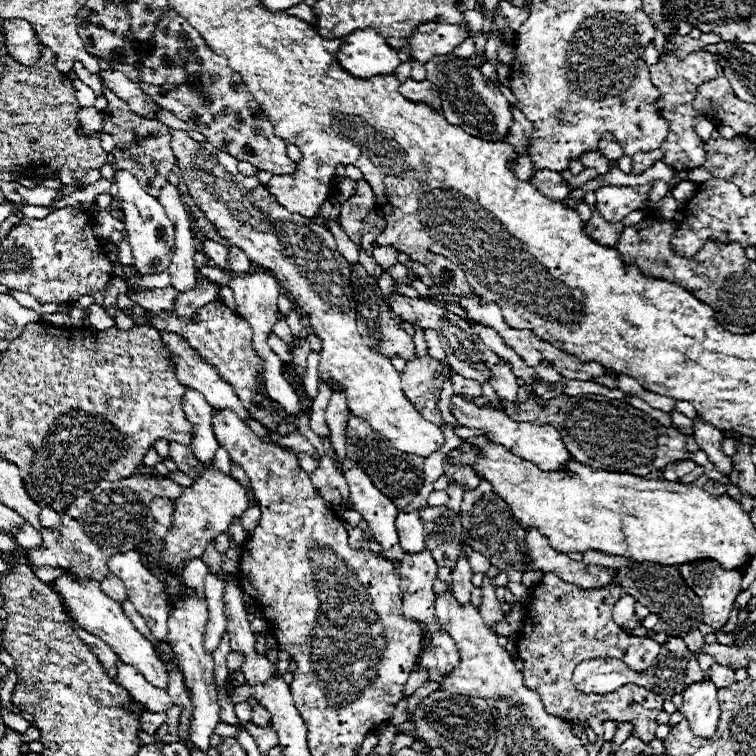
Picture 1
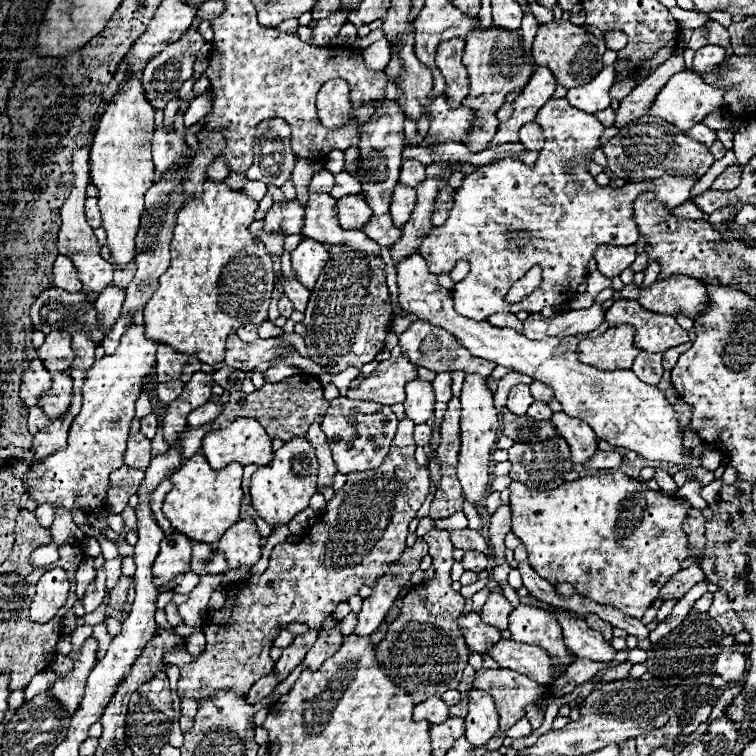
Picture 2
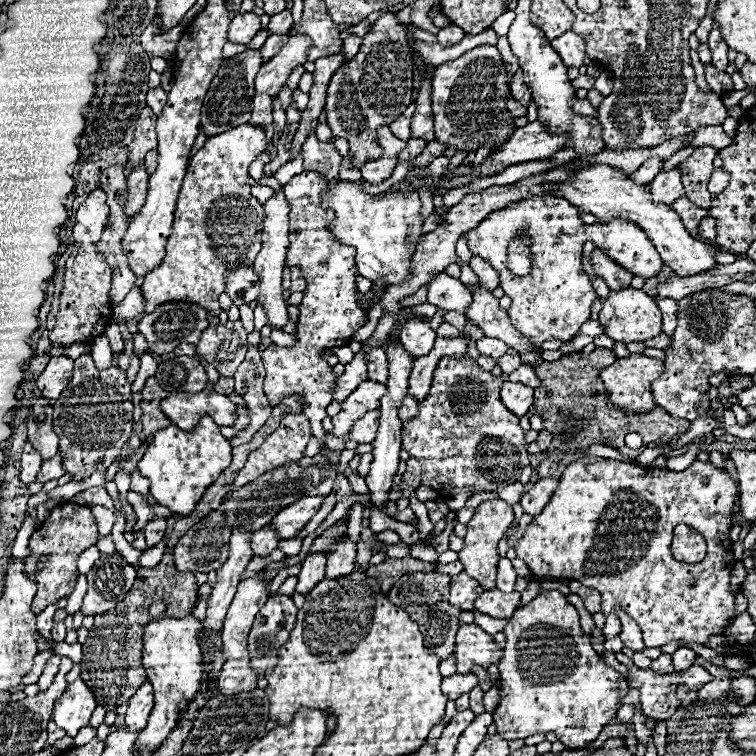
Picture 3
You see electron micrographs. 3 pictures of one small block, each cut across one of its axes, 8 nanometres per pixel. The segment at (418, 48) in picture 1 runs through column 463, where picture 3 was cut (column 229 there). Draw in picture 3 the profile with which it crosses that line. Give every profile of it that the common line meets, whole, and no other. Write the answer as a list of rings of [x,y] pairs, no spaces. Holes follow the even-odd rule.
[[[246,12],[246,14],[236,14],[234,20],[230,22],[230,28],[228,28],[228,42],[232,44],[248,44],[256,32],[260,30],[260,18],[252,12]]]

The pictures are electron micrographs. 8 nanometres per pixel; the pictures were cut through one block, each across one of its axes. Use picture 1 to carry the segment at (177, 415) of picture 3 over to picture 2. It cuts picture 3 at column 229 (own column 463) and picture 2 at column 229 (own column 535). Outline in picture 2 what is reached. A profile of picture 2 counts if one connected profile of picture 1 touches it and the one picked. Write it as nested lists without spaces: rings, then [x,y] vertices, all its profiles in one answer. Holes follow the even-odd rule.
[[[238,418],[230,426],[212,430],[202,438],[202,454],[210,462],[214,470],[222,470],[230,462],[240,462],[242,466],[246,464],[258,464],[264,466],[272,460],[272,438],[266,434],[266,430],[252,418]]]

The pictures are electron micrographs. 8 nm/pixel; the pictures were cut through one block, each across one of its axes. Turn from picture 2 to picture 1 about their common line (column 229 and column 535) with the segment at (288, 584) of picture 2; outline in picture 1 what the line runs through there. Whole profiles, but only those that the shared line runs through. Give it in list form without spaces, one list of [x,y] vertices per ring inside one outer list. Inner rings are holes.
[[[546,572],[544,578],[540,580],[540,584],[532,590],[532,602],[528,606],[524,628],[520,630],[520,638],[518,638],[518,656],[524,662],[522,674],[524,674],[526,688],[536,690],[540,694],[542,704],[548,714],[554,714],[556,718],[562,718],[562,720],[578,720],[584,726],[588,726],[586,722],[592,716],[602,722],[612,720],[612,722],[616,722],[616,726],[630,722],[634,726],[630,736],[636,736],[636,738],[642,738],[644,742],[648,742],[654,738],[654,730],[658,726],[654,720],[656,720],[656,714],[662,712],[662,704],[664,704],[662,696],[652,694],[652,690],[646,690],[644,686],[638,686],[638,684],[624,684],[622,688],[618,688],[610,694],[602,694],[602,696],[600,694],[582,694],[572,684],[574,668],[580,662],[590,660],[590,658],[618,658],[634,672],[646,672],[652,666],[652,662],[656,660],[658,650],[660,650],[660,644],[656,640],[630,636],[620,626],[614,624],[612,608],[622,596],[624,596],[624,592],[618,586],[610,586],[604,590],[580,590],[578,586],[572,586],[572,584],[560,580],[558,574]]]

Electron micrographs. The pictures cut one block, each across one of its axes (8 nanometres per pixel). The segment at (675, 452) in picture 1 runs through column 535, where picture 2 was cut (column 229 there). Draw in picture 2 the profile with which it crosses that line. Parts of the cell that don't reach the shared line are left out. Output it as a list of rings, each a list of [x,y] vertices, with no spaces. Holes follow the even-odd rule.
[[[296,374],[284,378],[282,382],[266,382],[260,390],[254,390],[252,394],[244,394],[240,390],[232,392],[224,410],[214,420],[212,430],[228,426],[236,418],[254,418],[266,428],[268,436],[272,438],[280,438],[280,440],[304,438],[308,426],[316,418],[324,416],[324,410],[328,410],[328,400],[324,398],[322,382],[312,374]]]

